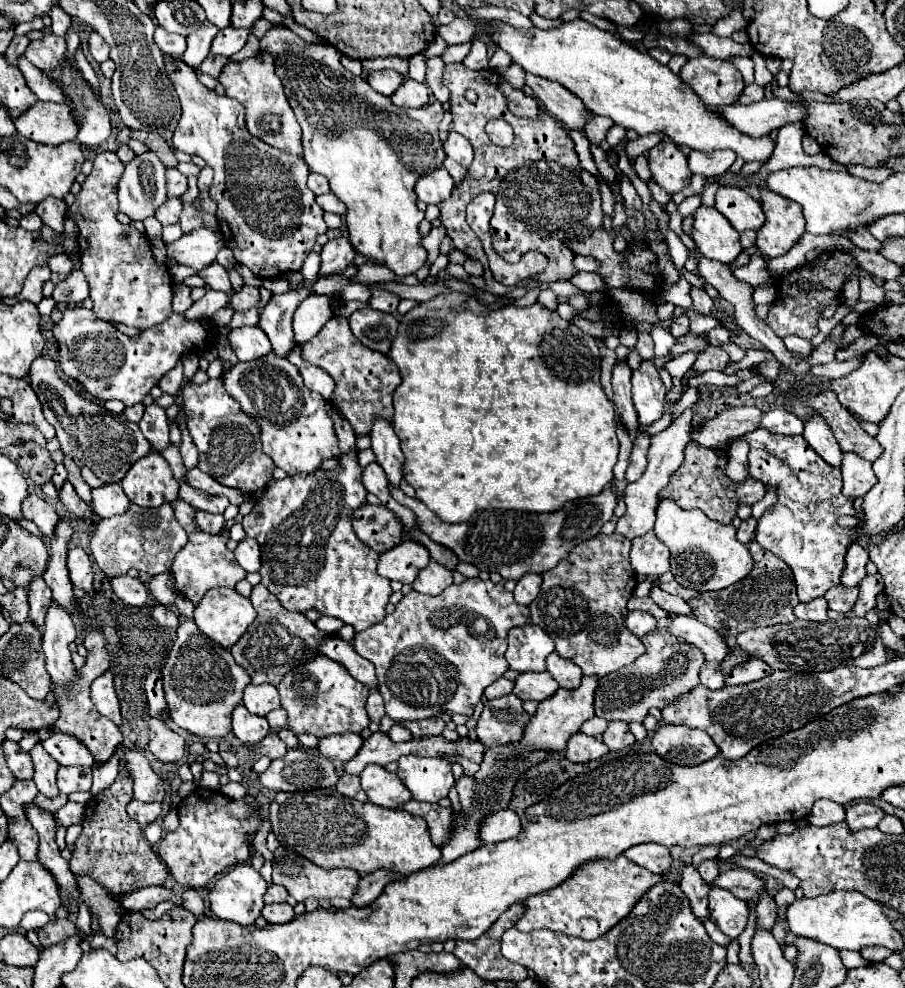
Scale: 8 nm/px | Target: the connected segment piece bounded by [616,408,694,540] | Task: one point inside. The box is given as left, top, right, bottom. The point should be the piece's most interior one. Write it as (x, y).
(666, 453)

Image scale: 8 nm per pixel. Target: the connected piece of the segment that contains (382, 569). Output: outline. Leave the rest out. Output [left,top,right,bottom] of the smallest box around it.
[378,538,430,584]

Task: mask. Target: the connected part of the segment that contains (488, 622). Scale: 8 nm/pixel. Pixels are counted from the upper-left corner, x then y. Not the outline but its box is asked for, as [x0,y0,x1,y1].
[352,578,530,720]

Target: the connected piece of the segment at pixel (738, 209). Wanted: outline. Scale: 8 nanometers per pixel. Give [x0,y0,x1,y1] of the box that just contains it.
[716,186,764,230]

